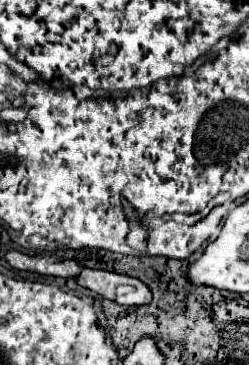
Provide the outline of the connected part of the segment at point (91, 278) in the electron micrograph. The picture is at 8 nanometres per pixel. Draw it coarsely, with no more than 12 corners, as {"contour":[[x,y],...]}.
{"contour":[[82,269],[76,283],[118,305],[146,305],[142,281]]}

